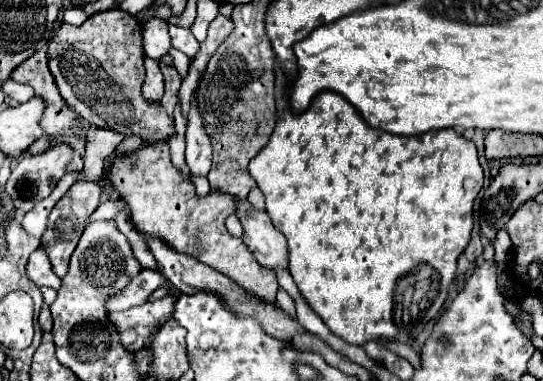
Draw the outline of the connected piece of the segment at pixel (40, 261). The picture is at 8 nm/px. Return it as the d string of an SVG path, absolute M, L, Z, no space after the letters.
M37 249L31 257L29 257L29 277L35 285L39 287L53 287L53 289L59 289L61 283L51 283L53 279L53 269L51 269L51 263L47 259L47 255Z

